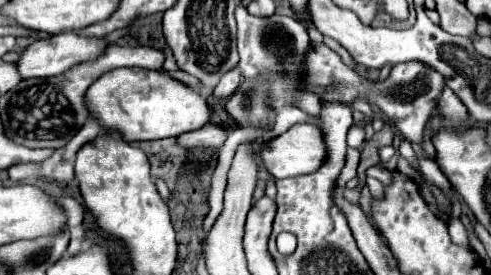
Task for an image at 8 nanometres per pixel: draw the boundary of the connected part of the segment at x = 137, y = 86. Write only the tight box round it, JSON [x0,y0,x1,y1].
[87,67,213,143]

